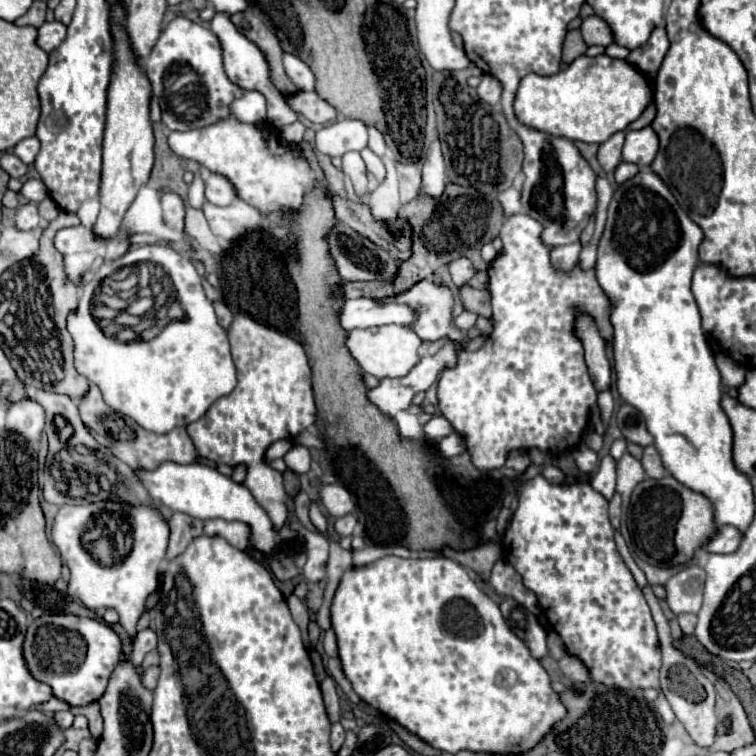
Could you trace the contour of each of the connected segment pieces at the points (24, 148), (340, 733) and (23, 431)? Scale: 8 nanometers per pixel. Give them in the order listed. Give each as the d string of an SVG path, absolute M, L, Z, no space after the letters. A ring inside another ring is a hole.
M35 136L25 138L25 140L21 140L21 142L13 148L13 152L15 152L25 164L33 164L33 160L35 160L35 156L37 156L37 152L39 152L39 140L37 140Z
M337 722L337 724L331 726L331 748L333 748L333 752L339 752L343 740L345 740L345 730L343 730L343 726Z
M25 398L23 402L15 402L9 406L7 430L17 432L27 442L37 442L41 438L43 426L45 426L45 414L35 400Z

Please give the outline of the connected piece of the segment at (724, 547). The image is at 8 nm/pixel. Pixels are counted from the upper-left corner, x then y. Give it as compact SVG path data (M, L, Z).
M721 526L717 528L717 532L703 544L703 548L707 552L719 552L719 554L727 554L727 552L735 552L739 548L741 542L741 534L739 530L735 530L733 526Z

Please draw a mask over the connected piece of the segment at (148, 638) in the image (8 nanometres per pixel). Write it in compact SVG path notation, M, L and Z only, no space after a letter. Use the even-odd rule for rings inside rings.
M147 628L147 630L137 632L137 638L135 638L135 644L133 644L133 652L131 652L131 664L135 668L139 668L143 658L145 658L145 654L155 650L155 646L157 646L157 636L155 636L153 630Z

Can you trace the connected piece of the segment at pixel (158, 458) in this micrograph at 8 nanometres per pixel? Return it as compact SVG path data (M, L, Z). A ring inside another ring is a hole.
M89 384L89 390L79 400L79 414L81 414L83 424L91 432L91 436L101 446L109 448L115 454L115 458L119 458L121 462L125 462L131 468L143 466L145 470L153 470L155 466L159 466L159 462L187 464L187 462L195 462L197 460L195 446L193 446L193 442L191 442L191 438L189 438L185 428L175 428L175 430L171 430L167 434L149 432L149 430L141 428L135 420L131 420L125 414L119 414L117 410L107 406L105 400L101 398L99 388L95 384Z

